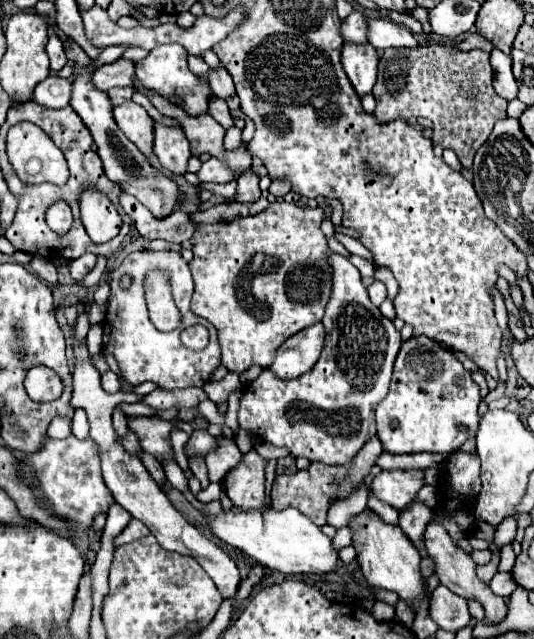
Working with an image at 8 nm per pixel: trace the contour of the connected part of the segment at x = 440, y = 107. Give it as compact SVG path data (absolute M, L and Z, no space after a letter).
M443 43L419 49L385 49L379 59L373 97L377 101L373 115L379 123L399 117L429 119L433 123L431 141L455 151L465 169L473 165L473 155L485 143L493 125L507 117L507 99L499 97L491 85L489 55L481 49L461 51Z

